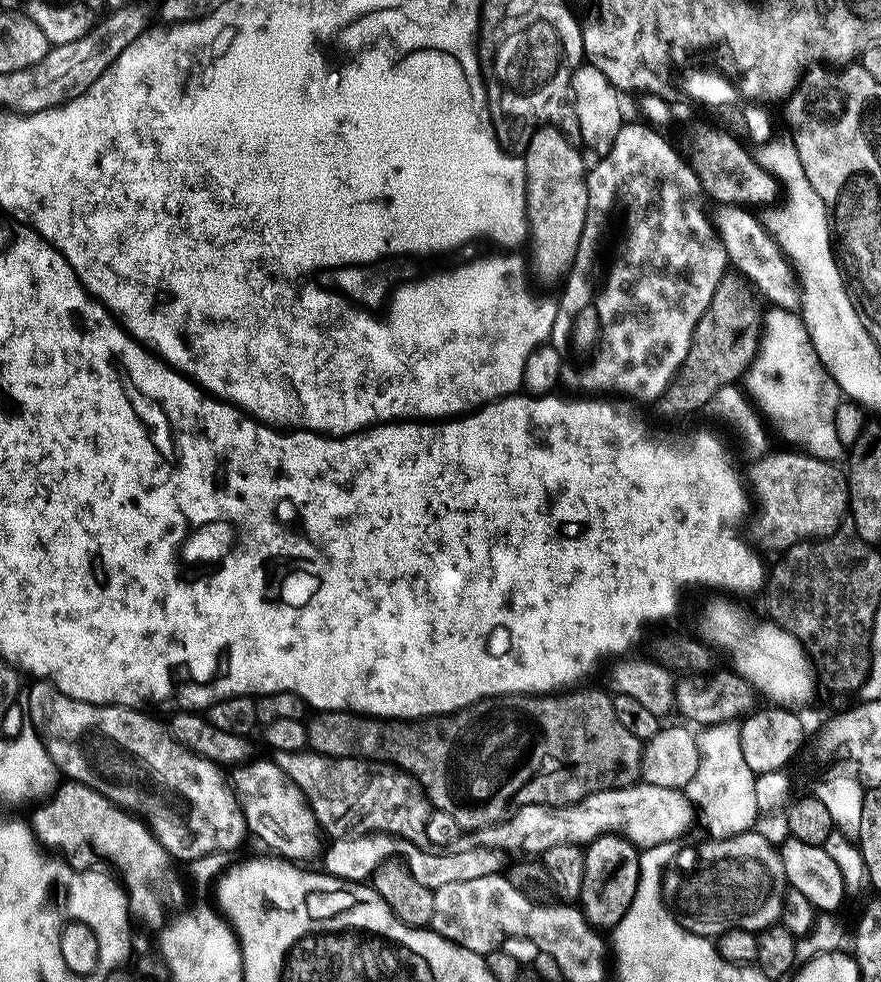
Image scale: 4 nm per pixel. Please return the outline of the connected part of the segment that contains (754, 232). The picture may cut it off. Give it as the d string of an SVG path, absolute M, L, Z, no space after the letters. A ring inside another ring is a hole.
M721 205L714 214L716 231L726 247L729 265L767 302L783 311L793 311L799 301L799 286L792 263L768 233L767 227L749 213L749 209L737 205Z

